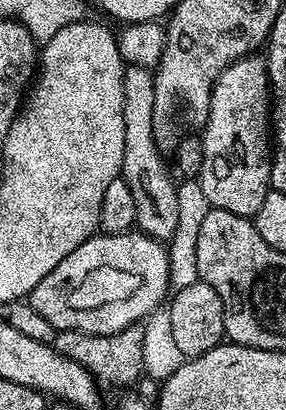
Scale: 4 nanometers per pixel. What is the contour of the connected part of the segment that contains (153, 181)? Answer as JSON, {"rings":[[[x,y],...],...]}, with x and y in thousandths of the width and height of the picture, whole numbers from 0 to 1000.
{"rings":[[[451,161],[430,190],[430,405],[423,429],[472,488],[476,554],[559,590],[587,590],[626,544],[626,483],[619,449],[591,432],[580,383],[542,346],[542,200],[524,168]]]}

